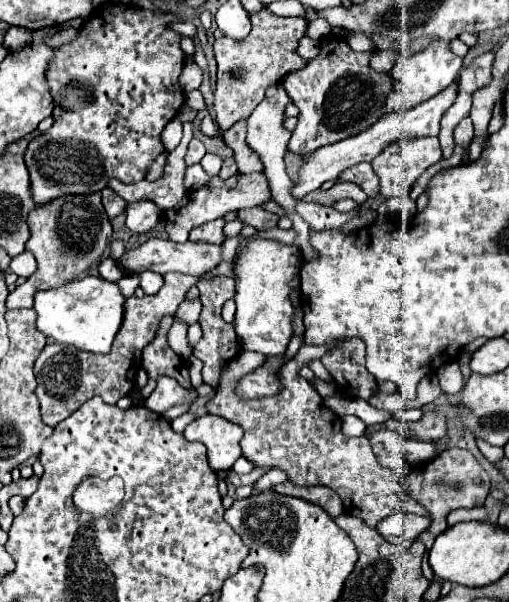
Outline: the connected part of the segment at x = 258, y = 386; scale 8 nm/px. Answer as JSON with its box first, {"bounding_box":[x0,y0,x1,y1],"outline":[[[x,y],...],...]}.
{"bounding_box":[238,356,284,398],"outline":[[[268,356],[266,364],[262,368],[258,368],[256,372],[244,376],[238,382],[238,394],[242,398],[254,398],[254,396],[268,396],[268,394],[276,394],[276,390],[280,390],[276,372],[280,370],[280,366],[284,364],[282,356]]]}

